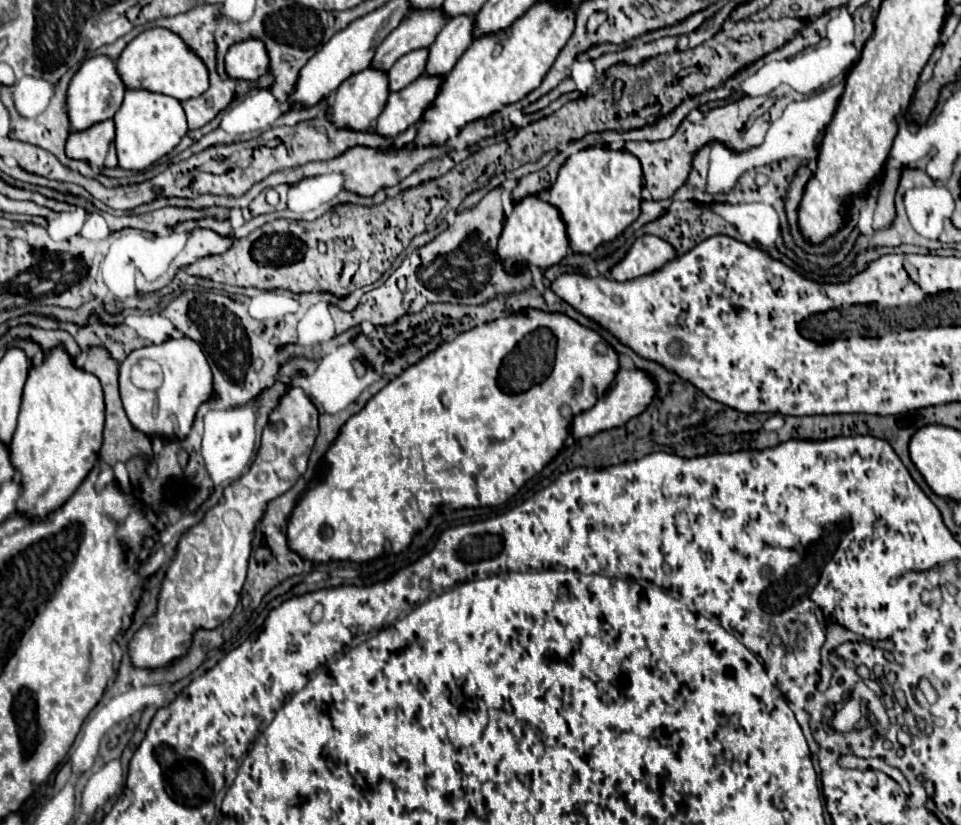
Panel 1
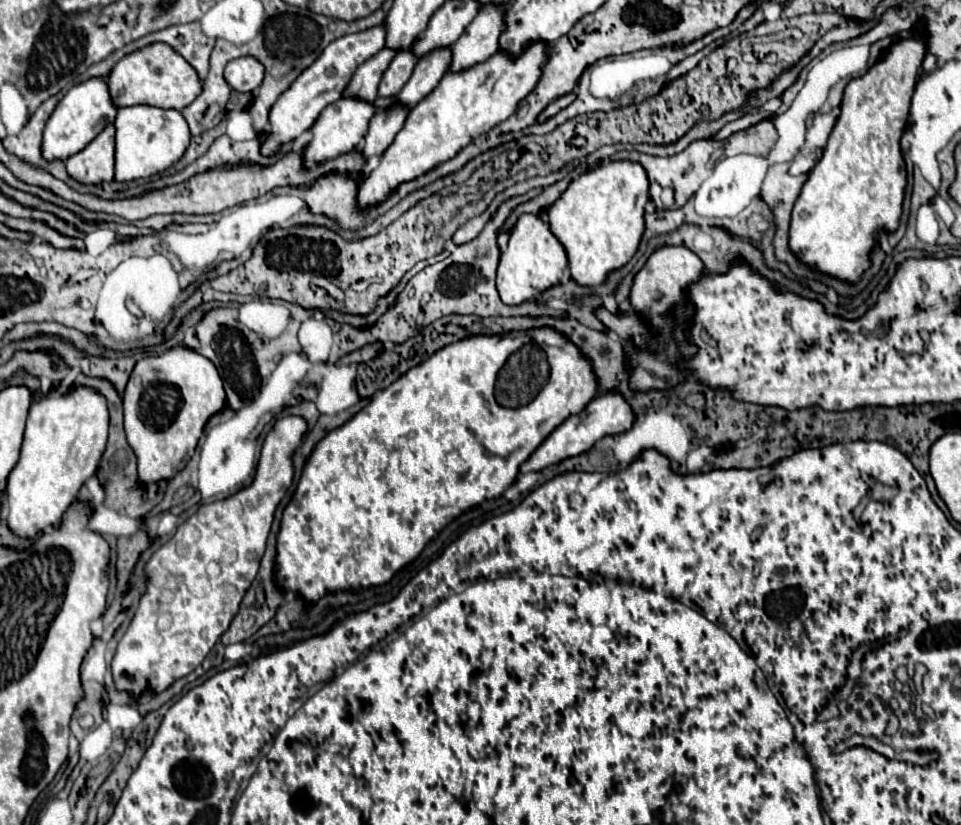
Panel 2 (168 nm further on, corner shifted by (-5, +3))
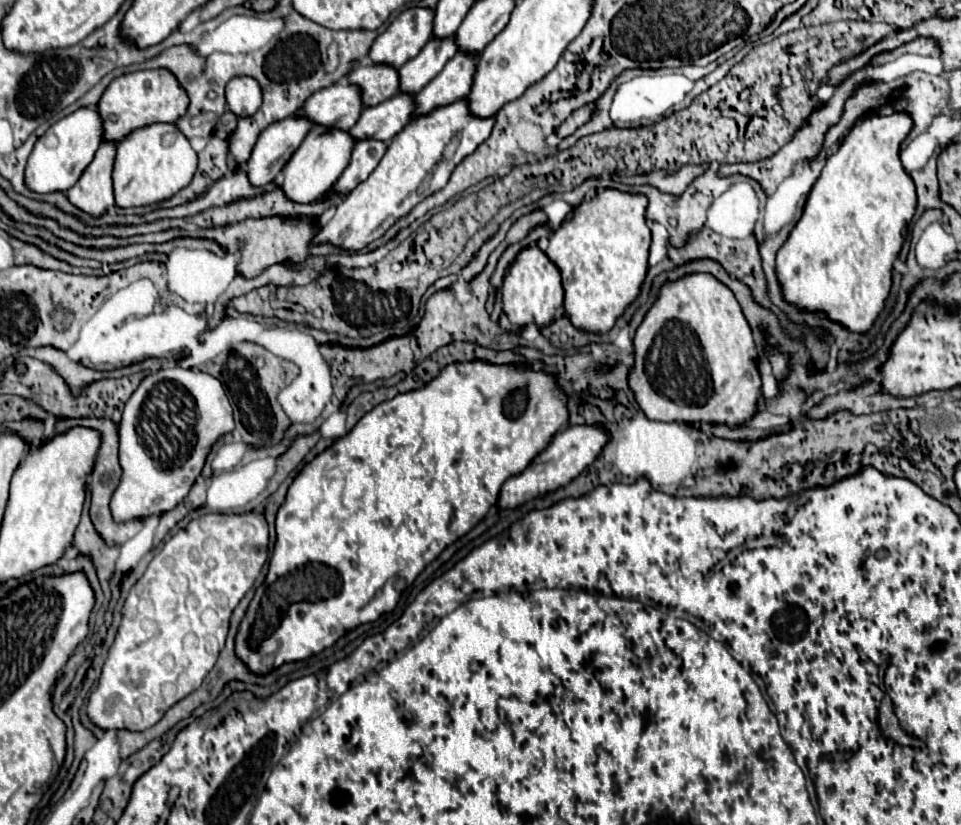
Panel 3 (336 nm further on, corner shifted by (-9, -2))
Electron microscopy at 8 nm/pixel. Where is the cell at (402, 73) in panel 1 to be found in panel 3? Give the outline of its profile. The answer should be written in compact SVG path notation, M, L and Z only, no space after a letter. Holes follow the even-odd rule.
M369 64L357 66L347 74L347 82L363 90L363 106L377 106L399 92L399 76L393 66Z

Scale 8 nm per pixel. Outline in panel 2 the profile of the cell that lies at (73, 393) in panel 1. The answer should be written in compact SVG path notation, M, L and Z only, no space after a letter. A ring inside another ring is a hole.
M51 389L47 395L41 395L37 399L33 399L31 407L29 407L29 417L27 417L27 427L25 427L25 437L23 437L23 445L21 445L21 457L15 465L15 469L11 471L11 477L7 479L7 525L21 537L31 537L35 539L43 529L53 527L61 521L61 515L65 513L65 509L77 499L81 485L99 469L99 461L103 455L103 449L107 445L107 429L109 429L109 413L107 413L107 401L103 401L101 393L95 393L95 389L67 389L67 393L53 393L55 389Z

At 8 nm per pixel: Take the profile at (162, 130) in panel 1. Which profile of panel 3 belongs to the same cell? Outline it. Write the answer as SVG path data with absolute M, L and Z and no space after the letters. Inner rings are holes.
M151 124L133 130L119 146L113 168L115 204L137 208L163 202L191 184L197 170L197 154L189 140L173 124Z

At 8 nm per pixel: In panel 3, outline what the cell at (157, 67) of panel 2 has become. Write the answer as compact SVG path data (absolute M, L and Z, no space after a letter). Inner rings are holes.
M139 70L115 78L103 92L97 110L103 122L103 140L119 144L131 130L165 122L173 124L187 112L189 98L169 70Z

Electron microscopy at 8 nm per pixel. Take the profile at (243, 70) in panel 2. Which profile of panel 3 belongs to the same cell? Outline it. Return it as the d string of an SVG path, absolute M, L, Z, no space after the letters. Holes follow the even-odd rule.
M249 76L233 78L225 88L225 100L229 112L233 112L237 118L249 118L261 106L261 88Z

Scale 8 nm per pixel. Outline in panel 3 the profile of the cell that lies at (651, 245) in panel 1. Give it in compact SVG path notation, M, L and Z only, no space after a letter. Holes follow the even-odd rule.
M691 274L691 276L685 276L677 282L663 286L655 306L647 312L643 324L639 326L633 344L635 344L635 368L629 374L629 386L635 394L637 404L647 414L647 418L665 420L665 422L685 420L685 422L695 422L695 424L707 424L709 422L709 424L725 424L729 428L735 428L735 426L743 426L747 420L757 416L757 406L759 406L759 400L761 400L761 374L759 374L759 364L755 362L755 358L759 358L759 348L755 344L751 328L747 326L747 322L743 318L739 302L735 302L735 296L731 294L731 290L727 290L727 286L723 286L711 274Z

